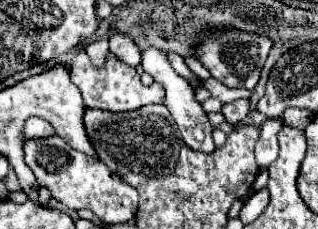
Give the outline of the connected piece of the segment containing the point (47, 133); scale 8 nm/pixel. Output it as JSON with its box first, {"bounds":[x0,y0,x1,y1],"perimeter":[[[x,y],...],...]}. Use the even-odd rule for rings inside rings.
{"bounds":[23,117,55,141],"perimeter":[[[29,117],[23,125],[23,141],[25,139],[51,137],[51,135],[55,135],[55,129],[51,125],[47,125],[47,121],[41,117]]]}

